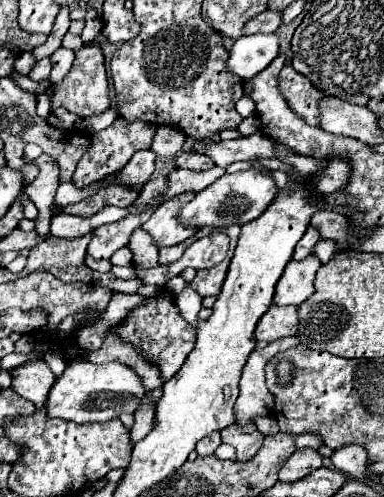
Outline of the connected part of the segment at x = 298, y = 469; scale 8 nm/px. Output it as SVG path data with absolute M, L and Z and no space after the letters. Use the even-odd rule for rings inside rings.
M301 449L301 451L295 451L285 463L283 467L279 469L279 481L299 481L301 477L309 475L311 471L319 469L321 467L321 461L323 457L315 451L315 449Z

